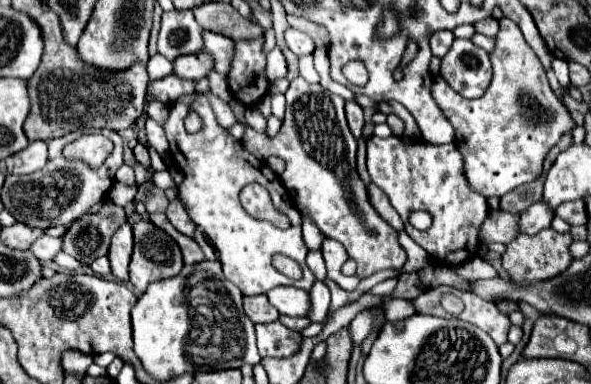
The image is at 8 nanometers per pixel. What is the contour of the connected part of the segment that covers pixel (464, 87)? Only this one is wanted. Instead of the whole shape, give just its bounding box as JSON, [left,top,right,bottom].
[440,39,492,97]

